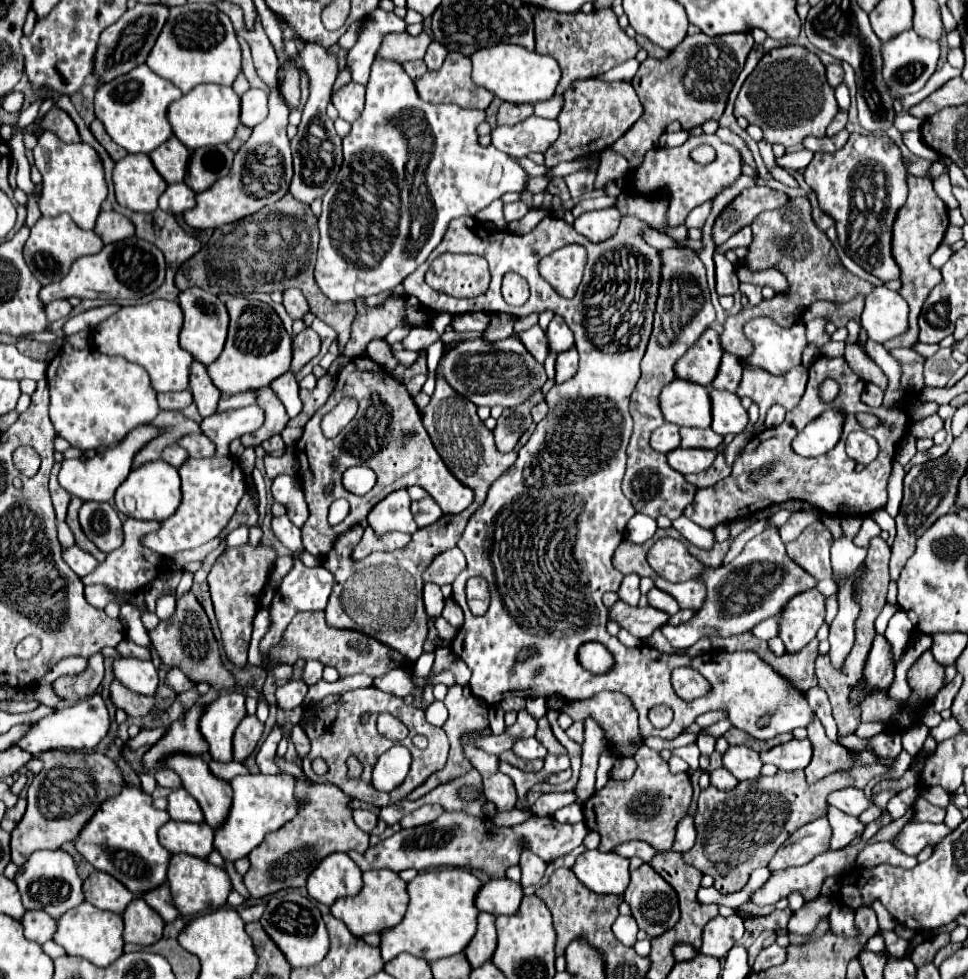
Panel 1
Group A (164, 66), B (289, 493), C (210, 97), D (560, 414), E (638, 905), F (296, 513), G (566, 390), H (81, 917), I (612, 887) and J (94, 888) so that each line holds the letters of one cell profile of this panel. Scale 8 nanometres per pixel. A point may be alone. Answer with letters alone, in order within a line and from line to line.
A
B F
C
D G
E
H
I
J

